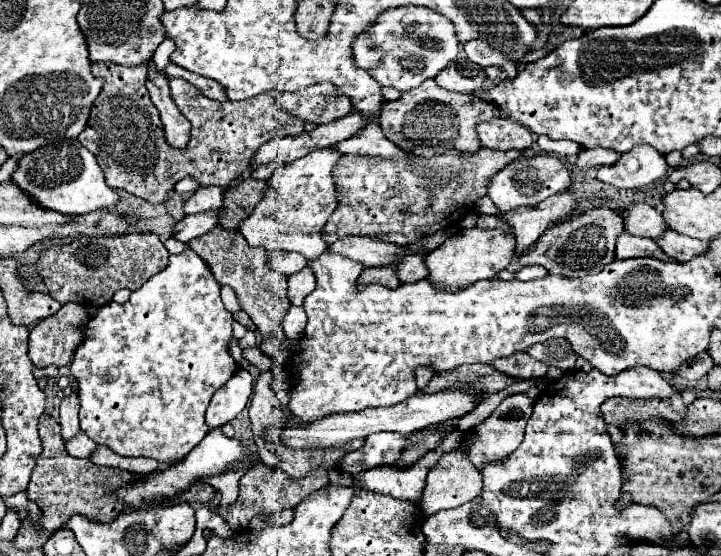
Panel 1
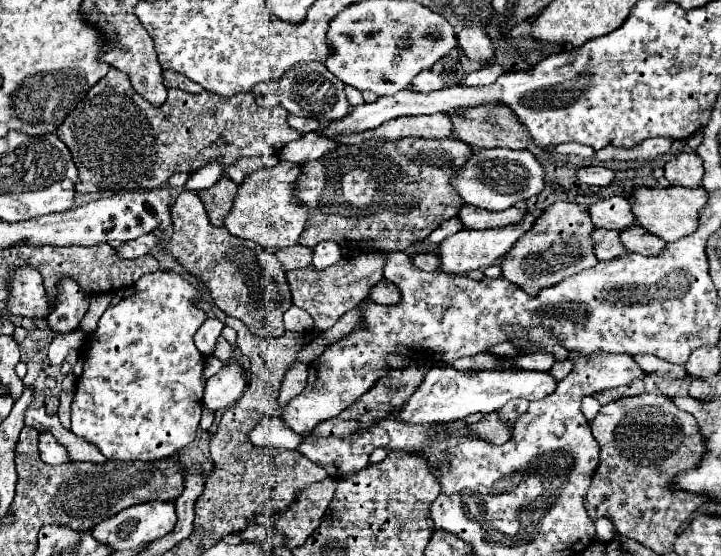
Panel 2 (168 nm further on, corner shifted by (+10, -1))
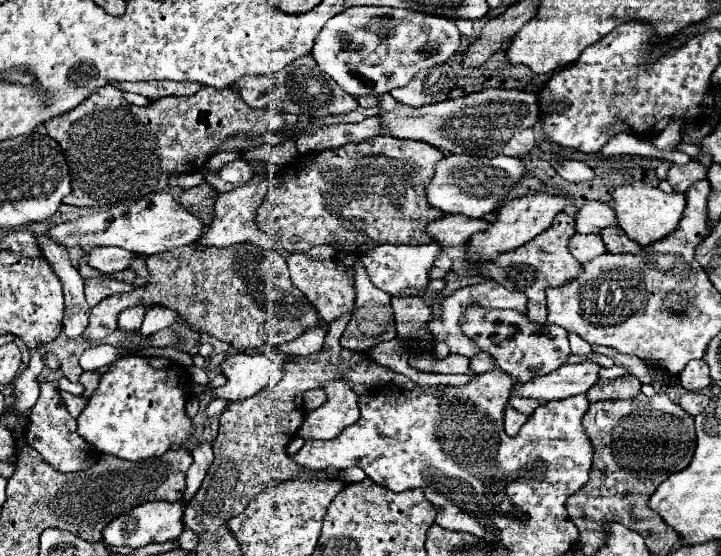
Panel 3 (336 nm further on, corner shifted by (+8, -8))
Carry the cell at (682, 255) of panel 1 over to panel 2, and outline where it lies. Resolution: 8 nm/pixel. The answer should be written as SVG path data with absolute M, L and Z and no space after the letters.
M639 225L623 229L619 233L619 237L621 237L621 245L625 245L627 251L641 253L641 255L657 255L665 247L665 241L661 241L659 237L647 233Z

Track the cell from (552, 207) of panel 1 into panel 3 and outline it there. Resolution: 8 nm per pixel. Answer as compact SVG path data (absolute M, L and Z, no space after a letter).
M447 214L435 224L431 224L429 232L435 242L441 242L445 246L459 246L465 244L473 234L487 232L489 228L489 220L475 220L463 214Z

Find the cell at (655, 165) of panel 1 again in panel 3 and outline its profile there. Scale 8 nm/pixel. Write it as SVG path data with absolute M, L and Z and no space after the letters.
M565 160L563 164L555 164L555 170L569 182L575 182L575 184L581 184L581 182L591 182L595 178L595 172L579 162L579 160Z

